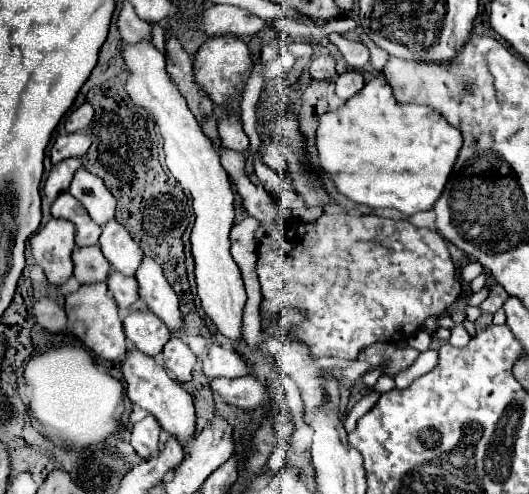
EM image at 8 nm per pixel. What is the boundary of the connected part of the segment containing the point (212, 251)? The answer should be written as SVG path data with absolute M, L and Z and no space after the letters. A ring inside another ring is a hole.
M145 40L137 46L123 46L123 58L129 70L127 80L127 94L135 100L137 106L147 108L147 112L153 116L153 120L159 124L161 136L165 140L165 156L167 166L171 174L177 178L177 182L191 190L193 196L193 208L195 208L195 226L191 232L191 244L193 244L193 258L195 258L195 280L197 280L197 292L201 298L201 306L207 312L207 316L215 322L221 334L225 334L231 340L241 340L241 316L243 306L247 300L243 278L239 272L239 266L235 264L229 248L229 232L233 228L235 220L235 194L231 190L231 182L223 166L219 164L219 154L213 148L213 142L201 132L197 118L189 110L183 94L179 92L177 84L171 80L171 76L165 70L165 58L157 48Z

